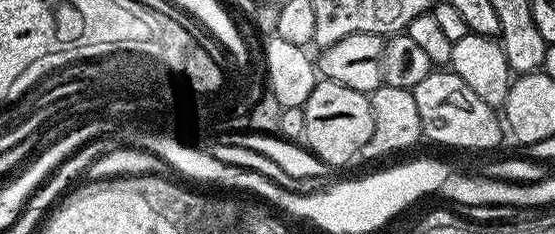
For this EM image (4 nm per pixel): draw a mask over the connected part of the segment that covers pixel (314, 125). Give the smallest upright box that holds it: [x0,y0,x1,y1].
[303,80,374,167]

